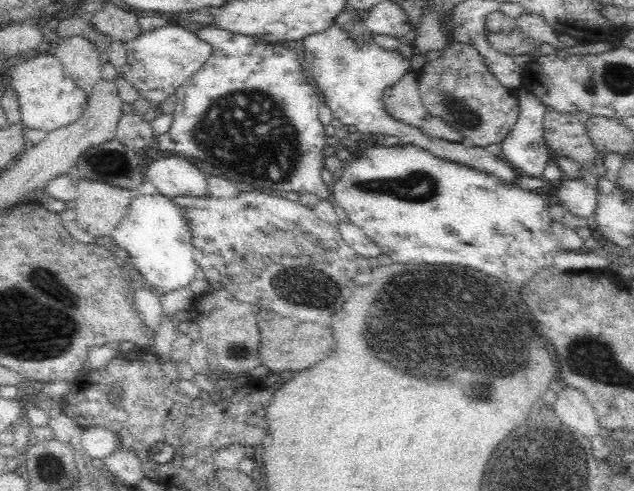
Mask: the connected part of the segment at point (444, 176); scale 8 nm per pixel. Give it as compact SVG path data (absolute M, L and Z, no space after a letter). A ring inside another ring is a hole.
M409 144L377 146L354 156L336 175L330 194L330 200L346 212L347 220L359 227L393 263L459 264L481 270L507 284L523 286L542 268L553 266L559 251L558 240L549 225L552 216L535 190L520 188Z

